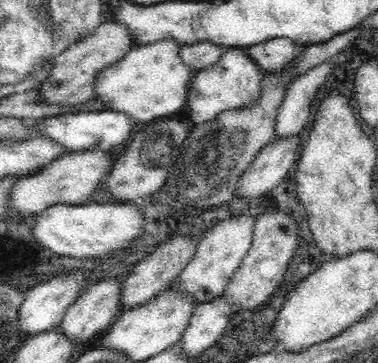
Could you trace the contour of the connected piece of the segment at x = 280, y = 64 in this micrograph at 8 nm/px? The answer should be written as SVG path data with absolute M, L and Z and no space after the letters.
M285 37L273 38L269 41L246 48L251 61L262 71L282 70L289 66L297 56L298 47Z

